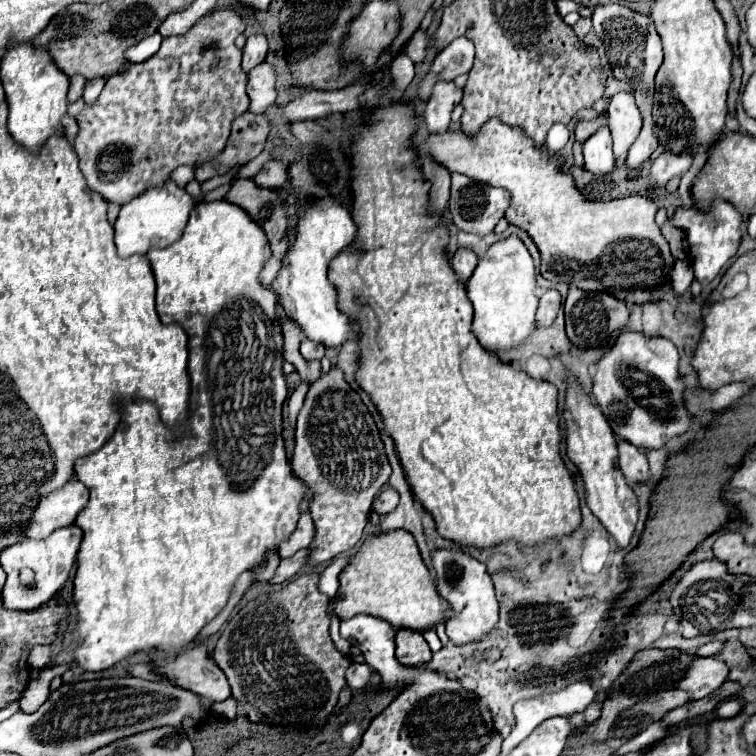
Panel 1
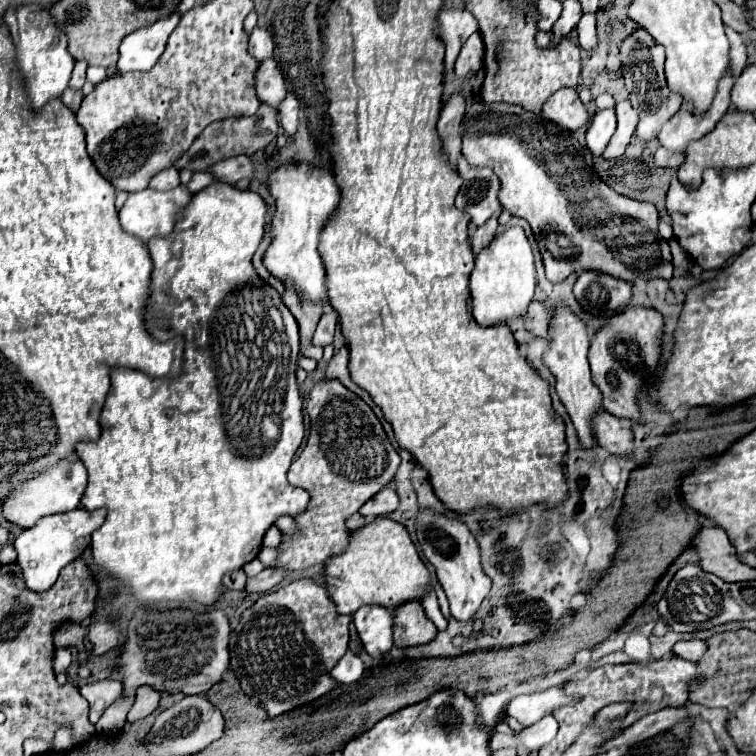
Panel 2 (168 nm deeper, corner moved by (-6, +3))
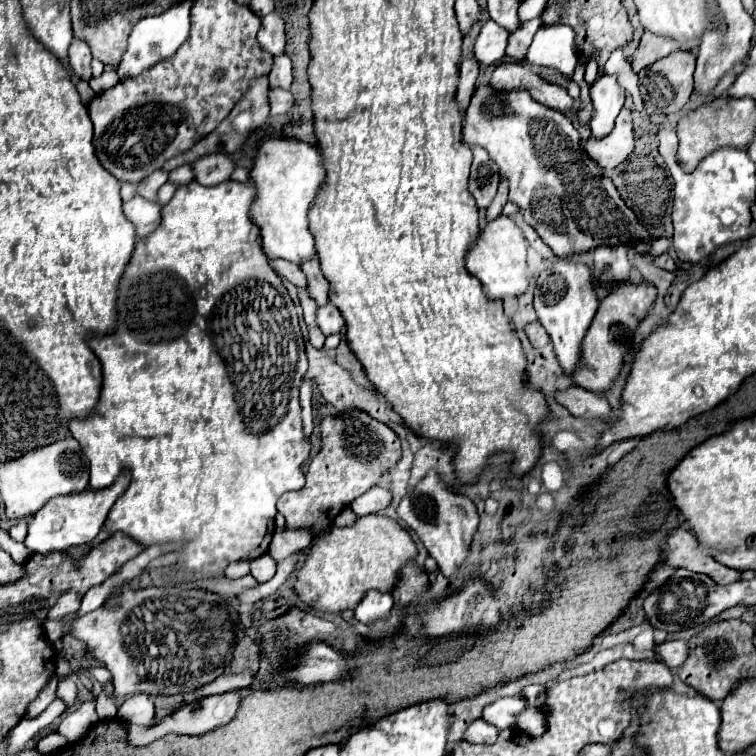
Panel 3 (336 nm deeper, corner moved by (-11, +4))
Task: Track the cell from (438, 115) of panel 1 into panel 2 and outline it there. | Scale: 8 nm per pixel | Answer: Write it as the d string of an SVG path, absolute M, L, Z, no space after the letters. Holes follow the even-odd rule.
M445 9L441 11L439 19L439 35L441 41L445 43L445 73L453 71L453 63L461 51L461 45L469 39L469 35L473 35L479 29L477 19L465 9Z

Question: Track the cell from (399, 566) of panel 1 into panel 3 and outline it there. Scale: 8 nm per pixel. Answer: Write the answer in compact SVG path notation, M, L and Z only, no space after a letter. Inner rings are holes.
M368 514L358 518L354 526L332 526L326 534L314 540L310 552L304 556L302 568L298 568L296 592L306 604L320 612L354 610L356 602L360 602L368 590L392 592L400 570L416 562L416 554L414 540L396 520Z

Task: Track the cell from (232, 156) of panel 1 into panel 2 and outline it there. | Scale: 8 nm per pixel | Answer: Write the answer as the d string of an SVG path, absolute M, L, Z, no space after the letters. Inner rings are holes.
M261 103L259 111L253 117L229 117L211 123L197 139L195 143L175 161L173 167L177 169L191 169L195 171L207 171L215 161L227 159L227 157L237 157L237 155L253 155L259 149L265 149L271 141L277 137L277 111L271 105Z

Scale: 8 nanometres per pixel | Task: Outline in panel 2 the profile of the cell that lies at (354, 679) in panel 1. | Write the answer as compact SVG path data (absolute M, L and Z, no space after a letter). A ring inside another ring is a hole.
M349 649L341 659L339 663L335 665L333 671L333 677L335 677L335 683L355 683L363 671L365 671L365 665L363 661Z

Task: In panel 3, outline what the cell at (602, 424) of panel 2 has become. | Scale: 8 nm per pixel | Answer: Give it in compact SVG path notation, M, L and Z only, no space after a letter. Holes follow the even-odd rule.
M570 386L568 390L558 392L556 400L562 406L566 406L570 410L570 414L576 418L586 418L586 420L612 418L612 408L610 408L608 400L600 394L584 390L580 386Z

